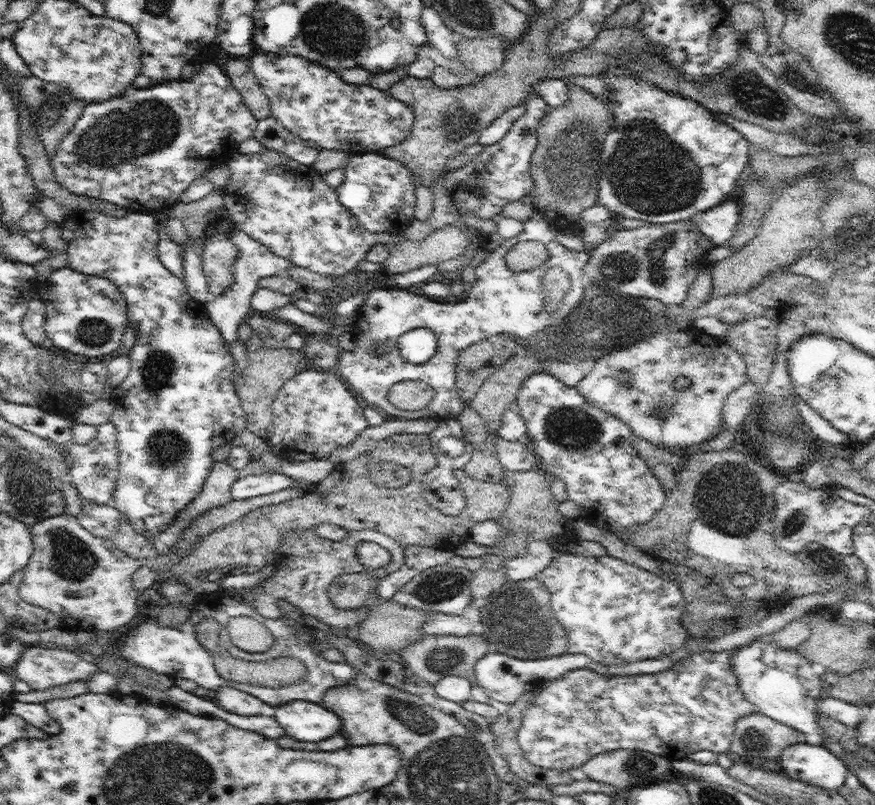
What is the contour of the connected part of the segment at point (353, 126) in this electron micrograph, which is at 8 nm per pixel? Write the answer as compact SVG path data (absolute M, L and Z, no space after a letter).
M256 50L249 57L249 65L269 98L271 116L300 138L318 143L322 149L348 151L351 154L380 152L388 146L400 144L413 130L415 114L411 106L390 96L387 91L373 88L369 84L350 84L335 70L323 67L313 60Z

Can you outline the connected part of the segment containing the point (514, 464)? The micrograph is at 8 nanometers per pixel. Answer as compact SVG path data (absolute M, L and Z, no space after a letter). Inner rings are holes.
M496 435L495 449L500 464L509 471L528 472L539 466L533 450L522 442Z

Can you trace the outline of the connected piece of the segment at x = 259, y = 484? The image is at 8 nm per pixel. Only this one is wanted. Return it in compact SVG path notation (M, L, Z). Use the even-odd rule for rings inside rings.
M266 472L260 475L243 473L232 484L230 496L234 500L246 500L262 494L274 494L290 486L296 486L295 480L281 472Z

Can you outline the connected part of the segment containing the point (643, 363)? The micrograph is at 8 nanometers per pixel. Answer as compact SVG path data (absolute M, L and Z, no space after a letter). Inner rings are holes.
M692 327L672 331L659 330L656 334L653 334L651 337L649 336L647 339L636 340L634 343L626 345L621 349L609 352L601 359L595 360L594 368L584 376L584 379L575 388L590 404L593 404L596 408L601 408L602 410L609 412L612 416L625 422L638 438L648 441L658 448L682 452L683 450L694 451L695 449L704 446L707 442L710 442L710 440L719 435L717 433L718 428L720 428L720 432L728 428L722 416L724 401L732 392L734 392L734 390L738 390L742 384L746 384L748 381L747 364L745 360L726 341L726 339L703 333L698 328ZM679 377L686 377L690 380L691 385L686 388L686 390L676 390L676 388L674 388L674 383Z

